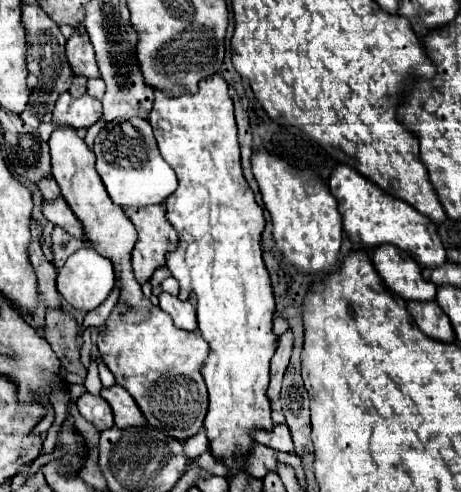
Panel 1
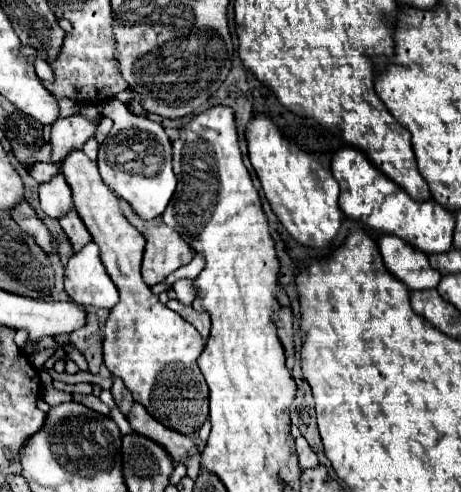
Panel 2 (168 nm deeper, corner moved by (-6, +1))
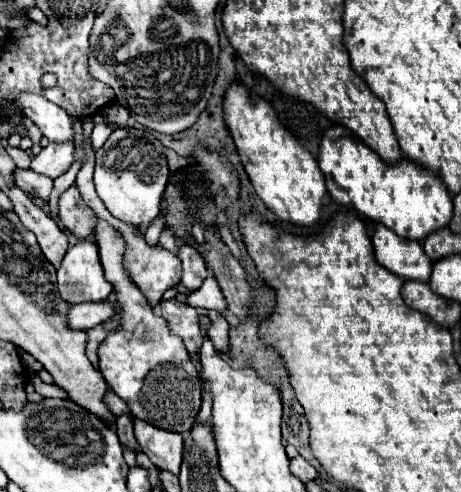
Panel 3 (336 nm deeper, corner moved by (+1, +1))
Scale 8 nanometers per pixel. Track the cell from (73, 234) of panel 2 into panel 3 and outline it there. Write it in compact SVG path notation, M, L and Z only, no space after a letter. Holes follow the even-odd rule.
M76 183L60 195L60 215L58 217L64 223L64 227L68 227L76 237L82 237L82 239L92 235L96 221L98 221L94 211L82 201Z

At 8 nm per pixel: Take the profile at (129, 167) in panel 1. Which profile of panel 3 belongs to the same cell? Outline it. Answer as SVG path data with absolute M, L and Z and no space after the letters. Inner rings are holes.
M116 129L96 151L94 185L106 209L120 221L140 227L160 215L160 201L168 185L168 163L162 143L148 129Z

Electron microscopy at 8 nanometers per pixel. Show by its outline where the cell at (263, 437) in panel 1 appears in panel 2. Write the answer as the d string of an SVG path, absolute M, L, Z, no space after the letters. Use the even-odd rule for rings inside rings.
M297 437L295 443L297 443L297 461L299 461L299 467L301 467L301 469L319 465L317 455L311 451L311 447L309 447L307 441L305 441L305 437Z

